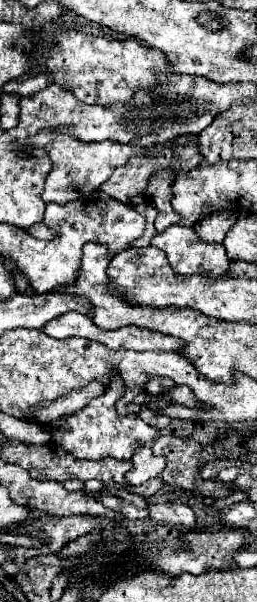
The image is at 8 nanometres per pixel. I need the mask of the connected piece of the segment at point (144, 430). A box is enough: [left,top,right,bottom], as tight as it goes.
[47,372,161,460]

